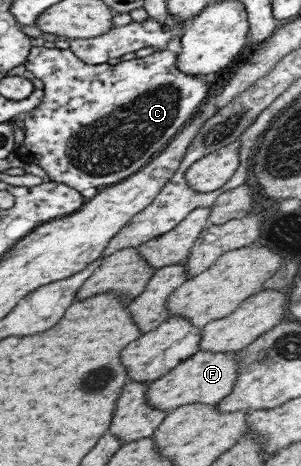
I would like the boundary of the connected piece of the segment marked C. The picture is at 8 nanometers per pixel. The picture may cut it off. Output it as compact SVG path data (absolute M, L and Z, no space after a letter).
M36 47L32 48L30 54L26 58L26 62L23 62L24 68L28 72L34 73L37 79L40 79L44 83L44 98L38 106L31 108L25 114L22 114L22 120L24 125L24 138L22 142L18 142L18 151L28 152L30 156L34 156L34 162L36 166L40 166L44 172L56 183L61 183L76 191L84 190L88 187L103 188L117 182L120 182L123 178L126 178L129 174L134 174L139 168L142 168L145 164L150 162L150 159L158 152L185 124L185 122L196 112L200 105L208 98L208 84L200 81L198 78L187 78L187 76L181 76L175 68L173 68L173 62L176 53L169 49L155 50L152 54L144 56L143 58L135 58L128 61L120 61L116 65L98 64L92 65L80 60L74 54L72 49L60 49L60 48L46 48Z

